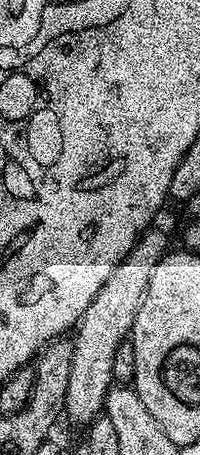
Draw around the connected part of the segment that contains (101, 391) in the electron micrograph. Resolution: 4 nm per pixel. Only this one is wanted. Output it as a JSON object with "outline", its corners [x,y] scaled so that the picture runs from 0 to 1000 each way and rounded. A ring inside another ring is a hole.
{"outline":[[[745,501],[680,527],[630,569],[550,600],[550,613],[510,622],[510,640],[470,648],[470,666],[430,675],[370,725],[370,789],[350,802],[350,851],[330,851],[320,903],[335,923],[405,938],[455,934],[520,908],[520,881],[570,846],[570,780],[590,780],[590,763],[645,747],[710,657],[730,657],[730,640],[750,640],[750,604],[770,604],[770,587],[845,554],[835,516],[780,501]]]}

